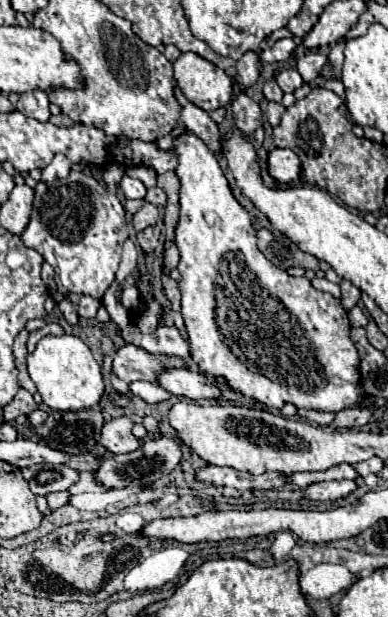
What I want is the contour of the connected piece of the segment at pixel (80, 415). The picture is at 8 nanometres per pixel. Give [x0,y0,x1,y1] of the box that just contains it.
[36,411,104,455]

